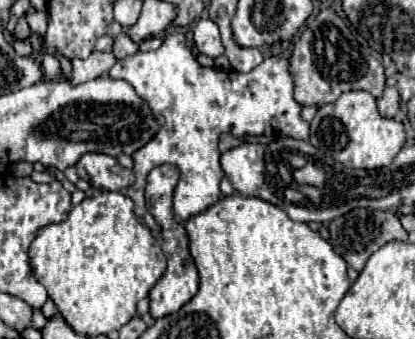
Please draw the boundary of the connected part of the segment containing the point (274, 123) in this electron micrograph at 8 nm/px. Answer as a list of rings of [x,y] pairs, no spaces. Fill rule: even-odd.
[[[171,33],[163,39],[159,49],[147,53],[137,51],[127,59],[117,61],[109,75],[131,83],[137,95],[149,103],[161,125],[159,133],[133,153],[135,183],[127,191],[135,203],[137,217],[141,217],[153,233],[159,233],[161,229],[147,211],[143,195],[145,179],[151,169],[165,163],[179,167],[181,175],[173,211],[175,221],[185,223],[191,215],[205,211],[221,199],[219,183],[225,173],[219,161],[219,137],[223,133],[231,133],[233,137],[267,137],[269,141],[281,137],[309,139],[309,123],[301,117],[303,105],[293,101],[293,75],[289,73],[289,61],[283,57],[269,57],[249,73],[209,69],[201,67],[191,55],[183,33]]]

